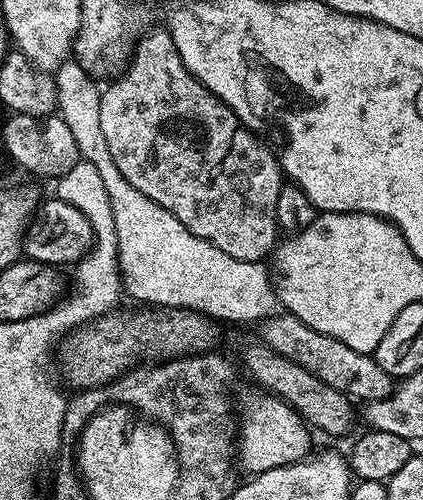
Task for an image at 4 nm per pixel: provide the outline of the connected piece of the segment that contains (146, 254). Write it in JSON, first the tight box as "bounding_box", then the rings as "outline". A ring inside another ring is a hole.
{"bounding_box":[55,57,279,325],"outline":[[[70,57],[59,64],[55,72],[55,82],[57,111],[61,119],[67,121],[67,129],[71,129],[75,137],[75,145],[83,152],[84,158],[98,169],[104,188],[110,195],[111,212],[118,235],[118,269],[124,290],[133,291],[134,297],[141,302],[138,304],[152,305],[157,309],[197,311],[222,324],[254,323],[257,325],[268,320],[279,307],[270,268],[264,262],[239,261],[231,257],[231,253],[223,253],[223,249],[215,249],[215,245],[203,241],[203,237],[195,237],[195,233],[187,230],[174,215],[167,213],[167,209],[151,201],[151,197],[139,193],[139,189],[135,189],[135,185],[131,185],[131,181],[127,181],[123,173],[119,173],[111,157],[111,148],[107,146],[107,137],[103,137],[103,129],[99,122],[101,91],[93,84],[94,76],[86,71],[76,58]]]}

